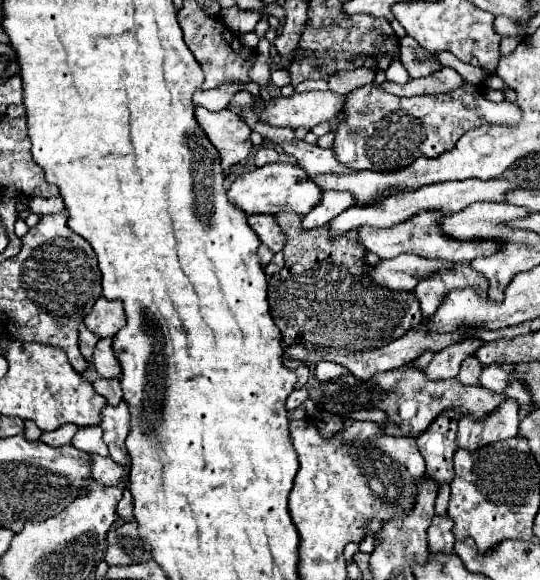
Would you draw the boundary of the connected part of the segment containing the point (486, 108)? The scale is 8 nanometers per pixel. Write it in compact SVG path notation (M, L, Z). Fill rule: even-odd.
M464 82L460 88L442 92L400 98L384 92L374 84L360 86L346 94L346 104L338 120L334 136L334 154L350 170L392 172L412 164L420 156L436 158L456 146L462 134L484 124L518 126L522 108L514 102L490 102L484 98L482 84Z

